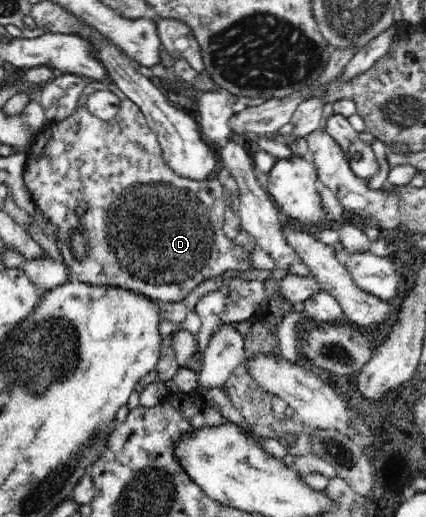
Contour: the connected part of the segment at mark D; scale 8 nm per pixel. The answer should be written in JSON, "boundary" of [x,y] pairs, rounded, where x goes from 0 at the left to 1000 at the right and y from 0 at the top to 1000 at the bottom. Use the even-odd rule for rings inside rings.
{"boundary":[[[221,155],[221,159],[207,161],[202,170],[190,178],[190,188],[183,191],[178,209],[169,215],[169,221],[146,232],[113,236],[106,244],[106,257],[87,267],[87,279],[75,288],[66,311],[59,313],[52,350],[56,350],[56,362],[66,366],[80,397],[94,408],[94,416],[108,424],[113,435],[127,439],[127,472],[141,489],[141,499],[146,499],[143,511],[157,518],[157,536],[164,544],[188,544],[230,553],[286,555],[343,571],[343,574],[366,584],[401,586],[404,582],[427,582],[441,565],[455,561],[465,549],[488,536],[509,530],[523,532],[540,522],[577,522],[585,518],[587,497],[577,493],[568,478],[554,478],[549,466],[540,464],[528,449],[523,449],[531,395],[526,395],[526,364],[516,348],[502,344],[500,348],[458,350],[413,337],[383,308],[378,282],[373,280],[366,257],[345,242],[345,232],[338,228],[333,215],[268,161],[246,155]],[[230,174],[256,174],[284,193],[277,221],[263,232],[254,232],[254,236],[244,236],[225,228],[218,221],[211,221],[211,215],[200,203],[204,186]],[[195,391],[197,416],[202,418],[195,418],[190,424],[190,418],[185,418],[185,400]],[[183,437],[197,437],[207,445],[209,468],[214,470],[207,497],[197,503],[197,509],[178,505],[169,497],[169,489],[164,489],[164,478],[160,478],[160,451],[169,447],[169,441],[183,441]]]}

